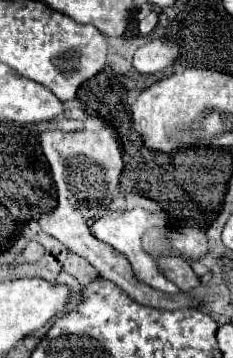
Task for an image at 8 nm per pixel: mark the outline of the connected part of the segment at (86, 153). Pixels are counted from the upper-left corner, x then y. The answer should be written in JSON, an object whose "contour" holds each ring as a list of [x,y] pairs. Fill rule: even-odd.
{"contour":[[[102,129],[98,133],[92,131],[78,131],[78,133],[66,133],[66,131],[46,131],[40,135],[40,145],[52,169],[52,178],[56,185],[57,206],[51,212],[42,215],[38,220],[39,225],[48,235],[56,237],[62,245],[66,245],[72,253],[84,257],[88,263],[92,263],[100,275],[112,283],[116,283],[120,289],[124,289],[134,301],[158,309],[182,309],[182,307],[196,307],[198,303],[188,295],[176,293],[168,295],[158,289],[152,289],[144,281],[140,281],[130,261],[124,253],[116,251],[114,247],[98,241],[90,227],[90,219],[98,219],[108,211],[108,205],[112,201],[112,193],[118,187],[118,177],[122,171],[122,155],[116,137],[110,129]]]}

